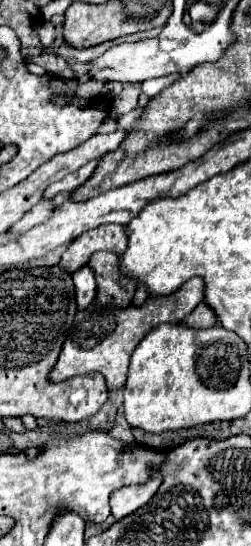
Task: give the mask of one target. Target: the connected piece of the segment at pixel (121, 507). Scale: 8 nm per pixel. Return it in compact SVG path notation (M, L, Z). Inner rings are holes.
M154 474L148 484L126 486L126 488L120 488L120 490L112 492L112 498L110 498L112 516L116 520L120 520L120 518L132 514L134 510L138 510L140 506L144 506L156 494L160 482L162 482L162 476L160 474Z

